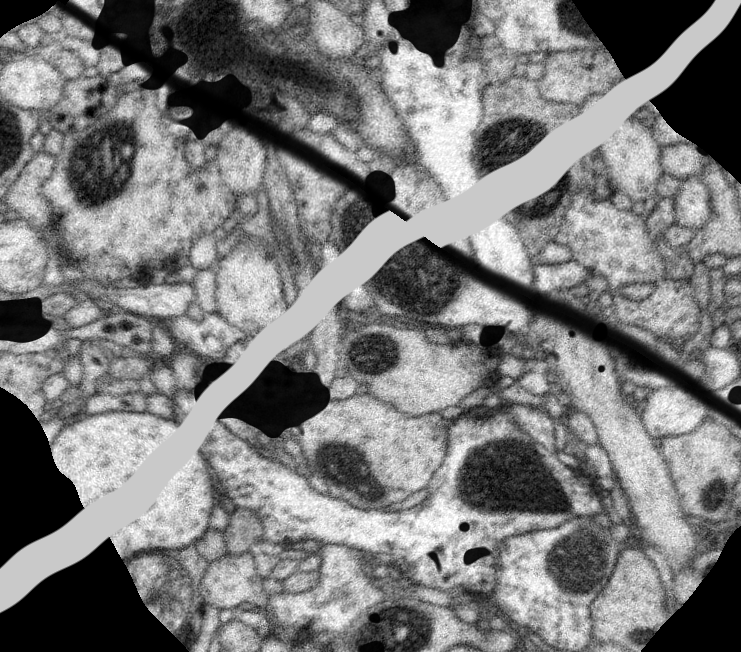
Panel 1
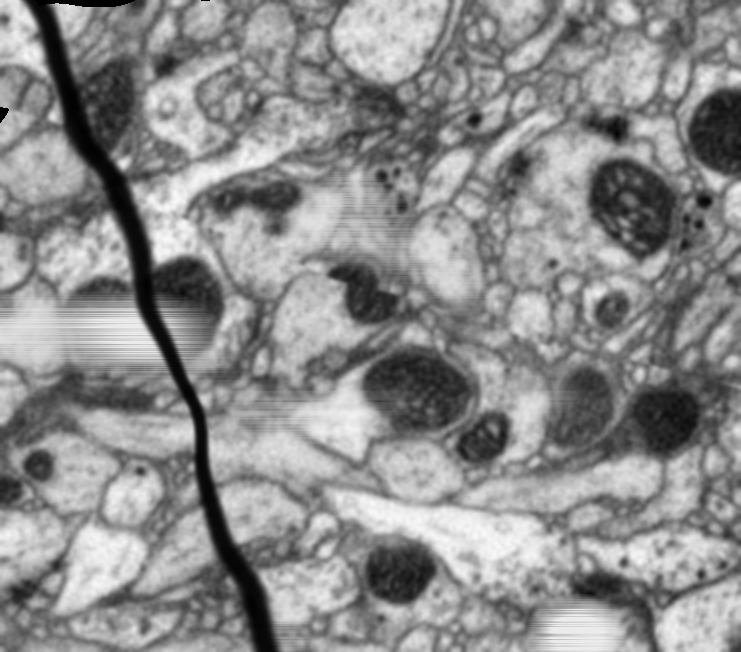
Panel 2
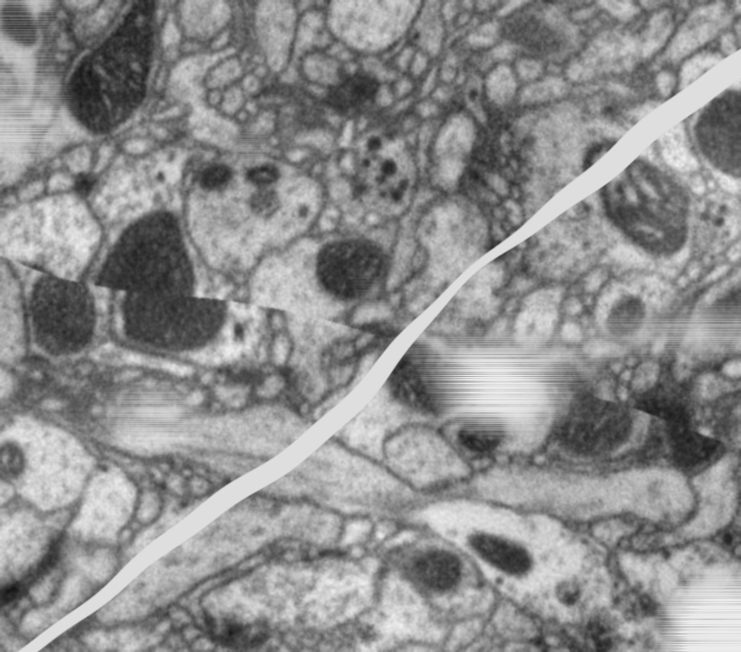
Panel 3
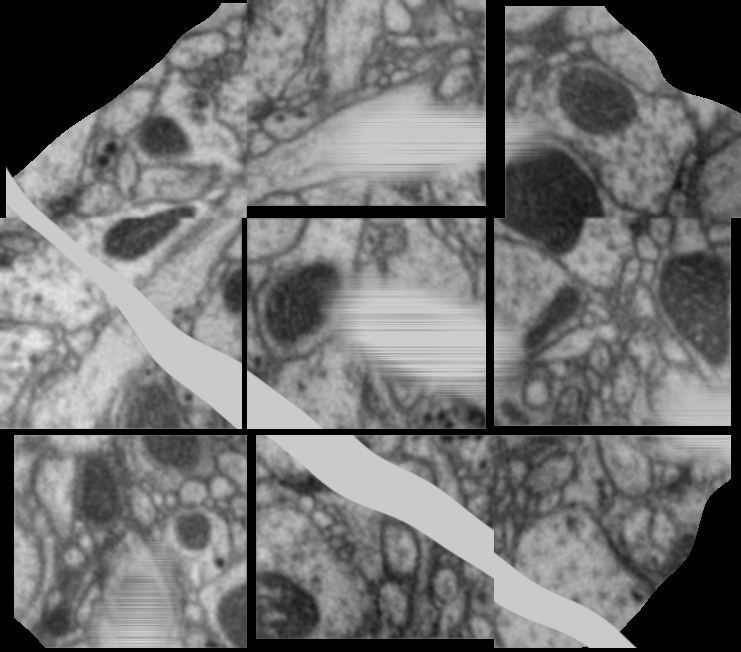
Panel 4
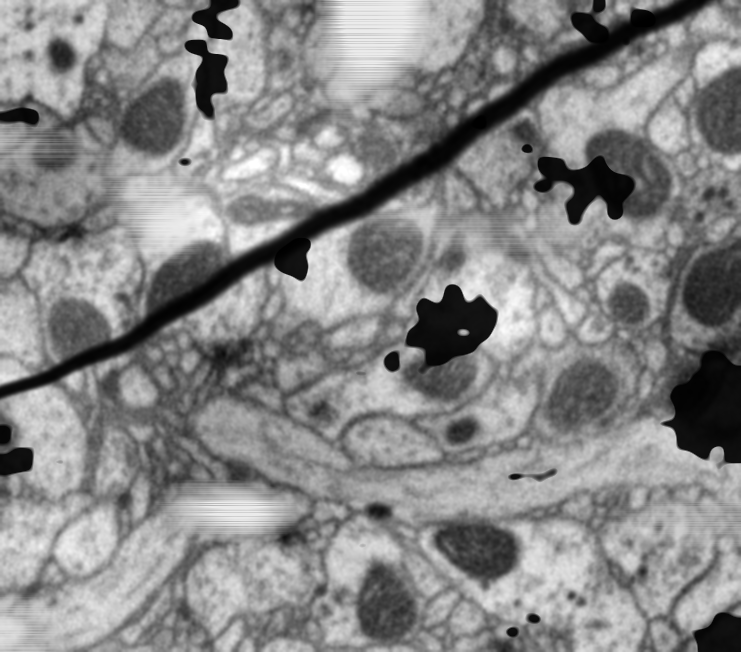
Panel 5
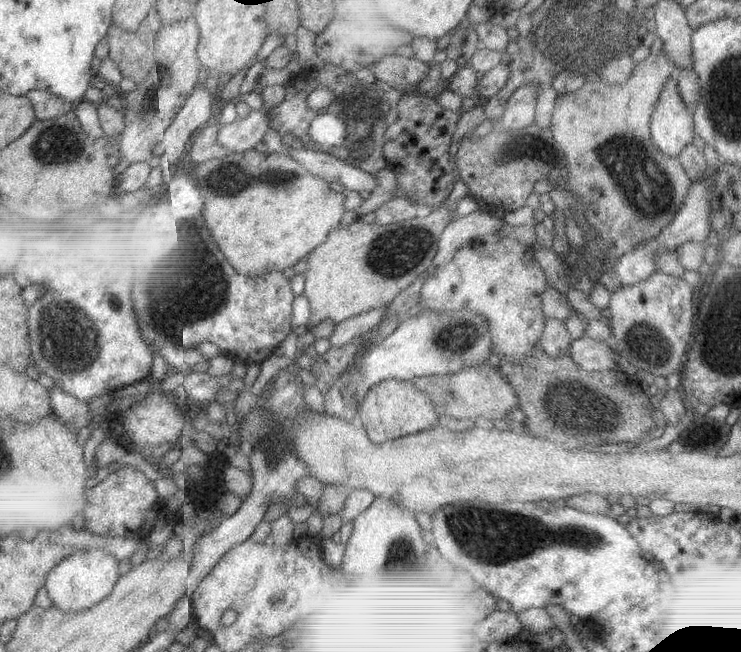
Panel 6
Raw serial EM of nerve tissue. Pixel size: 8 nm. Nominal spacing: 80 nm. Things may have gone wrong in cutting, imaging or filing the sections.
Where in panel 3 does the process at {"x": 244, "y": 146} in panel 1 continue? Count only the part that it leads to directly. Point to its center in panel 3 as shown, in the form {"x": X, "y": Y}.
{"x": 533, "y": 325}

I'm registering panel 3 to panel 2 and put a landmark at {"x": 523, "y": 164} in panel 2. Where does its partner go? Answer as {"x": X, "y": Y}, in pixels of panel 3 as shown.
{"x": 519, "y": 146}

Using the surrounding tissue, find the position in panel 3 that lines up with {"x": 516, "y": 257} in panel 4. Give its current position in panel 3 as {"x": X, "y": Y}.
{"x": 212, "y": 245}

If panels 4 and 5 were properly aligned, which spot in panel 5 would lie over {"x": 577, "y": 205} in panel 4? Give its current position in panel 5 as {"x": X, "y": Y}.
{"x": 172, "y": 287}

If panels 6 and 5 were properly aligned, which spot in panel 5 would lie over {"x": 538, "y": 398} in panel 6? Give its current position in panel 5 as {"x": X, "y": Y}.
{"x": 548, "y": 400}

